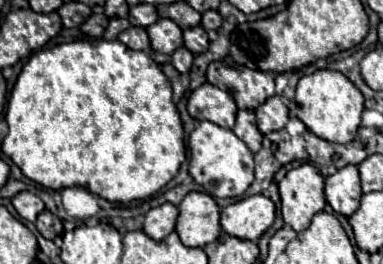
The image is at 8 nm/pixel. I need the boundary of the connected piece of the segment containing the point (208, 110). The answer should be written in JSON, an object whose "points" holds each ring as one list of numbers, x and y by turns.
{"points":[[204,82,190,94,188,114,196,120,210,120,222,128,232,128,236,120,236,102,228,92]]}

